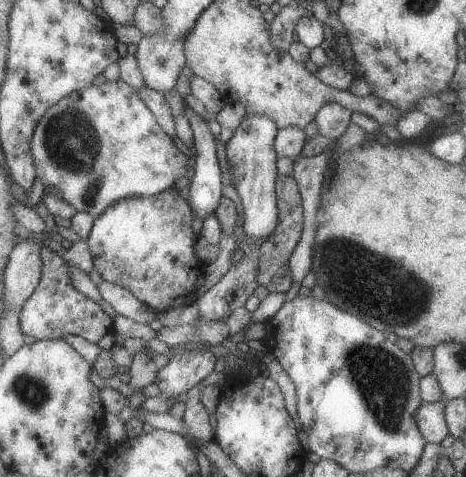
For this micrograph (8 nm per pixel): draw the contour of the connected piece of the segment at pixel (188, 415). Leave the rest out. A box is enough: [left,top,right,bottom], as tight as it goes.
[181,382,214,443]

